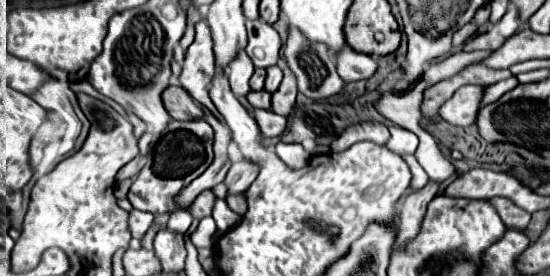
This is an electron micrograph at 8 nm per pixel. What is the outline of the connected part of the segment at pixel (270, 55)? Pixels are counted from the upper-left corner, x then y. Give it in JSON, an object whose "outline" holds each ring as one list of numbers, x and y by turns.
{"outline":[[249,20,247,22,249,32,249,44,245,52,249,54,255,68,269,68,277,64,279,50,281,50,281,38,273,26,261,20]]}

